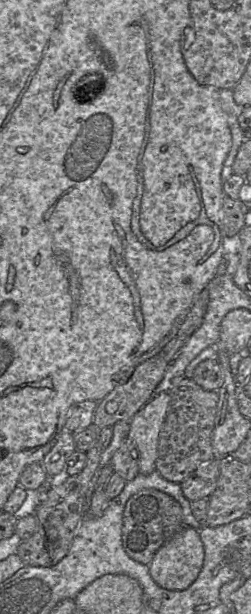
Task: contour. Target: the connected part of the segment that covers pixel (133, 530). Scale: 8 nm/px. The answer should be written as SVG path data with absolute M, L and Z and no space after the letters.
M153 488L142 489L132 495L124 508L122 545L133 560L149 565L156 552L183 526L182 509L170 495Z

